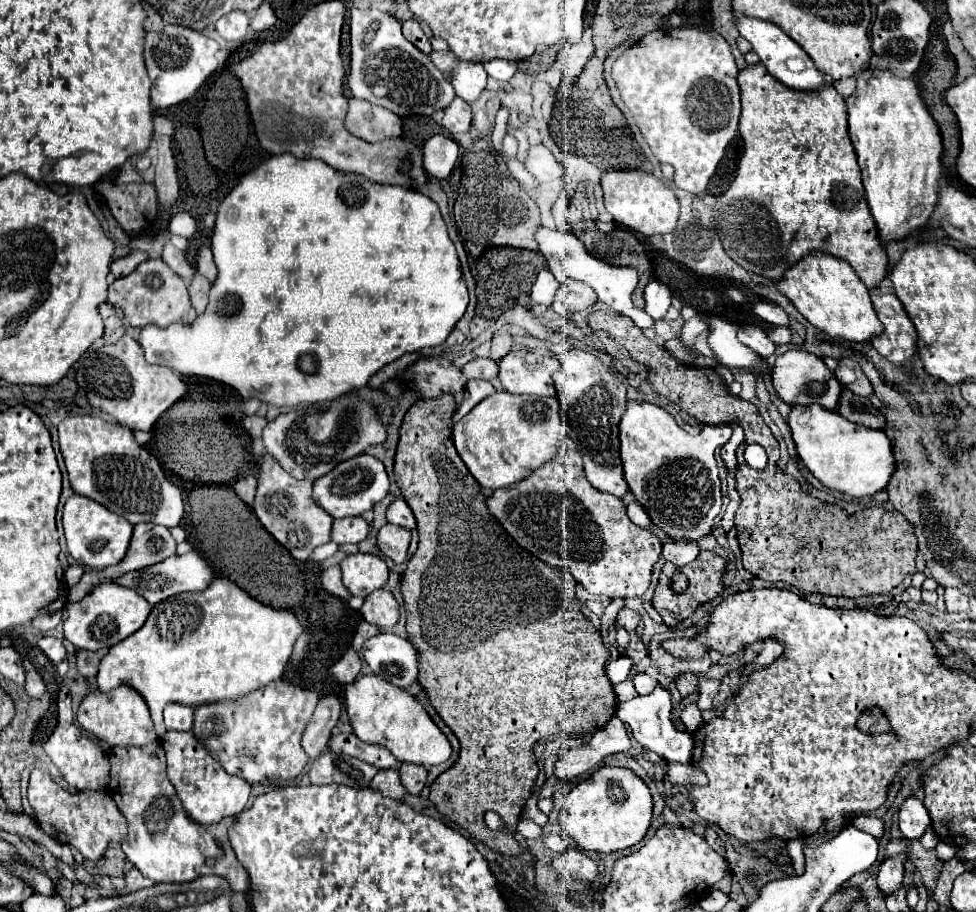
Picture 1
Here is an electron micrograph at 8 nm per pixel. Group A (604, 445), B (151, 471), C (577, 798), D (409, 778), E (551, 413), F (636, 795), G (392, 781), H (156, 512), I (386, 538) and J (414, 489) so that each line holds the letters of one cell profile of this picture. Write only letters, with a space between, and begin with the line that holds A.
A
B H
C F
D
E
G
I
J

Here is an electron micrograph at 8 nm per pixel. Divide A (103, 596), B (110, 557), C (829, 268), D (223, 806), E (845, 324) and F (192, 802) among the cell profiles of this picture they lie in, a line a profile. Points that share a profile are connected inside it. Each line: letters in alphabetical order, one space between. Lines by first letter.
A
B
C E
D F

